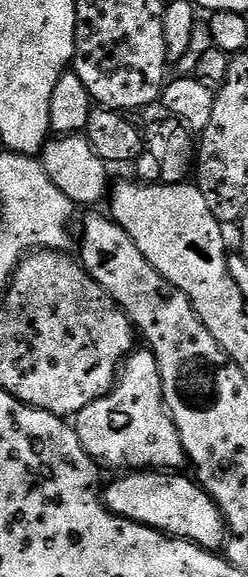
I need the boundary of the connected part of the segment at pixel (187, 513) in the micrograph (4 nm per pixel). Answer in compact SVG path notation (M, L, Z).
M162 469L131 471L119 474L110 484L105 484L100 498L106 509L122 519L155 527L176 539L187 539L204 551L217 552L223 546L228 534L226 519L221 509L214 504L214 498L189 474L167 473Z

